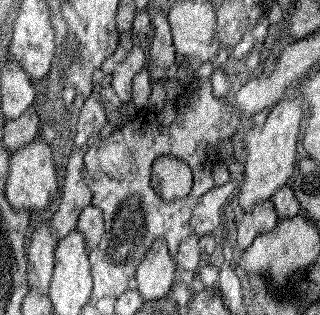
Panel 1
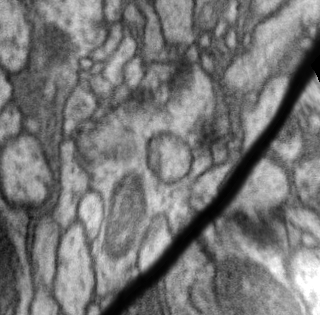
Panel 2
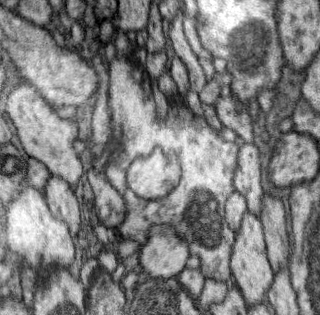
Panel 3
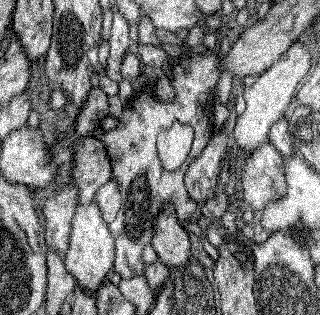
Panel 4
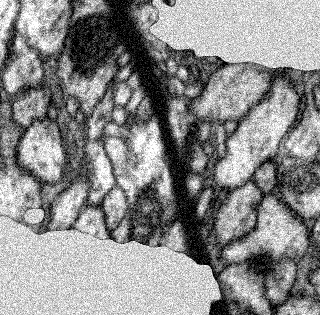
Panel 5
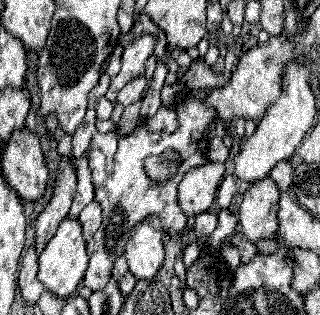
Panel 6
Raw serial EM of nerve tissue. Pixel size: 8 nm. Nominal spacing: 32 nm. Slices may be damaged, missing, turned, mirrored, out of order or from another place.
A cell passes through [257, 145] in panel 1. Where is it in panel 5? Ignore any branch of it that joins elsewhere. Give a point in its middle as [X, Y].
[256, 141]

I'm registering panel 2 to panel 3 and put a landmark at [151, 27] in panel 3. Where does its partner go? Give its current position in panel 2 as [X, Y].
[158, 41]

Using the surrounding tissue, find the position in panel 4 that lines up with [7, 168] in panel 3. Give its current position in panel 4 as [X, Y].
[309, 131]

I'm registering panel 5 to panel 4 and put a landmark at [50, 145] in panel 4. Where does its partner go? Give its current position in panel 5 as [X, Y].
[67, 142]

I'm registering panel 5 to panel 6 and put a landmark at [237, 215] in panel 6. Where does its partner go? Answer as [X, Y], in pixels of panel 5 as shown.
[212, 225]

